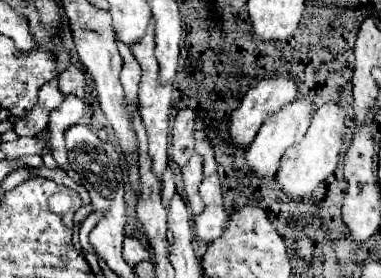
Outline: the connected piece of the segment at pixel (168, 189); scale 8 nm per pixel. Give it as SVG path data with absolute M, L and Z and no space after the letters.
M167 168L167 174L165 174L165 180L163 180L163 202L165 202L165 208L169 208L169 200L175 196L177 188L175 188L175 174L173 174L173 168Z

